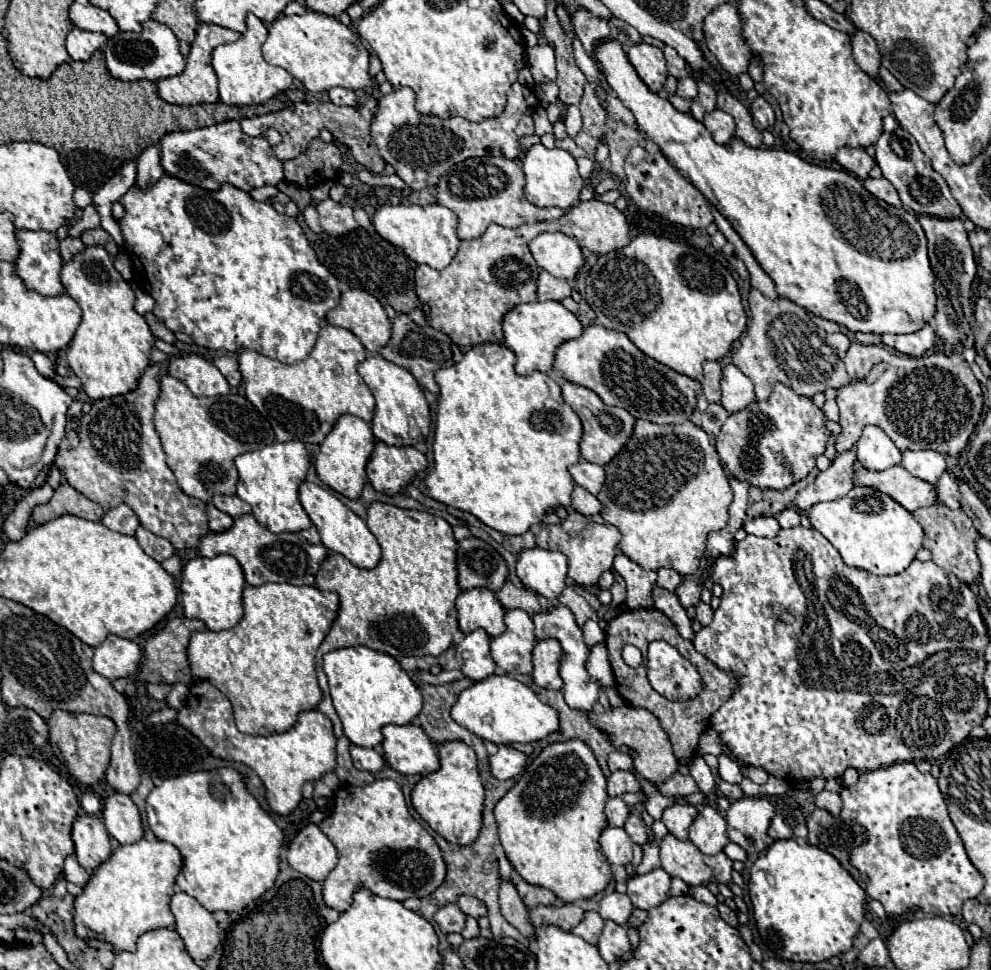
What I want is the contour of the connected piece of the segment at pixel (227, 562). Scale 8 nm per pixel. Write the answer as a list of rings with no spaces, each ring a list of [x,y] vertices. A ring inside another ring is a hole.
[[[219,554],[215,558],[193,558],[185,564],[179,590],[181,590],[181,602],[187,618],[203,620],[209,630],[227,630],[233,628],[241,616],[241,592],[245,586],[245,578],[241,572],[239,562],[233,556]]]

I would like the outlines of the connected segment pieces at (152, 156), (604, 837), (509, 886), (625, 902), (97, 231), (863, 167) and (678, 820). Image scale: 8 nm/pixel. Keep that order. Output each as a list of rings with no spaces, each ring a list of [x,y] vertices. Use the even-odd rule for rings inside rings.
[[[155,144],[155,146],[149,146],[145,148],[139,158],[137,158],[137,164],[139,164],[139,172],[137,172],[137,184],[141,188],[145,186],[151,186],[153,182],[157,182],[165,170],[161,166],[161,148]]]
[[[607,826],[601,832],[599,844],[601,844],[601,850],[611,864],[623,864],[625,866],[633,860],[633,850],[631,850],[633,842],[623,828]]]
[[[501,880],[501,884],[499,884],[499,906],[501,906],[501,914],[505,916],[505,920],[509,924],[513,924],[523,936],[533,938],[533,926],[525,918],[527,906],[523,904],[523,900],[511,880]]]
[[[613,892],[613,894],[605,894],[601,904],[599,904],[599,916],[603,920],[613,920],[621,926],[627,924],[629,916],[631,916],[631,910],[633,910],[633,904],[629,900],[627,894],[619,894],[619,892]]]
[[[91,228],[91,230],[85,230],[83,234],[81,234],[81,242],[83,244],[101,244],[101,246],[105,246],[107,250],[109,250],[109,254],[111,256],[115,256],[117,252],[119,252],[119,246],[117,246],[117,242],[111,238],[111,234],[109,232],[105,232],[103,228]]]
[[[841,148],[837,152],[835,160],[837,160],[837,164],[841,168],[845,168],[851,174],[855,174],[859,180],[869,178],[869,170],[875,164],[875,160],[865,150],[857,150],[857,148]]]
[[[671,804],[665,808],[661,822],[667,826],[667,830],[677,836],[679,840],[687,840],[687,832],[691,822],[697,818],[697,808],[695,806],[685,806],[685,804]]]

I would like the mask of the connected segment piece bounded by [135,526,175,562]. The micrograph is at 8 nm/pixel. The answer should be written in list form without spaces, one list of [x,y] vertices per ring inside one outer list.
[[[143,526],[137,528],[135,538],[137,538],[139,546],[143,548],[143,552],[149,554],[149,556],[151,556],[153,560],[157,560],[157,562],[161,562],[161,560],[165,560],[165,558],[171,558],[171,556],[175,554],[175,548],[171,546],[169,540],[157,538],[157,536],[151,534],[149,530],[145,530]]]

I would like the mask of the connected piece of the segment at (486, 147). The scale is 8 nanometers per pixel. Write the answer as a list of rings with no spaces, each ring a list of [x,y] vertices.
[[[515,82],[509,90],[509,102],[503,114],[495,118],[485,118],[481,122],[469,122],[461,116],[437,118],[425,116],[415,110],[415,94],[411,88],[399,88],[385,94],[377,102],[375,116],[371,120],[371,142],[375,144],[379,156],[391,164],[397,176],[411,188],[423,190],[435,186],[439,176],[449,170],[449,166],[463,162],[467,158],[481,156],[503,156],[519,158],[519,136],[533,134],[533,90]]]

